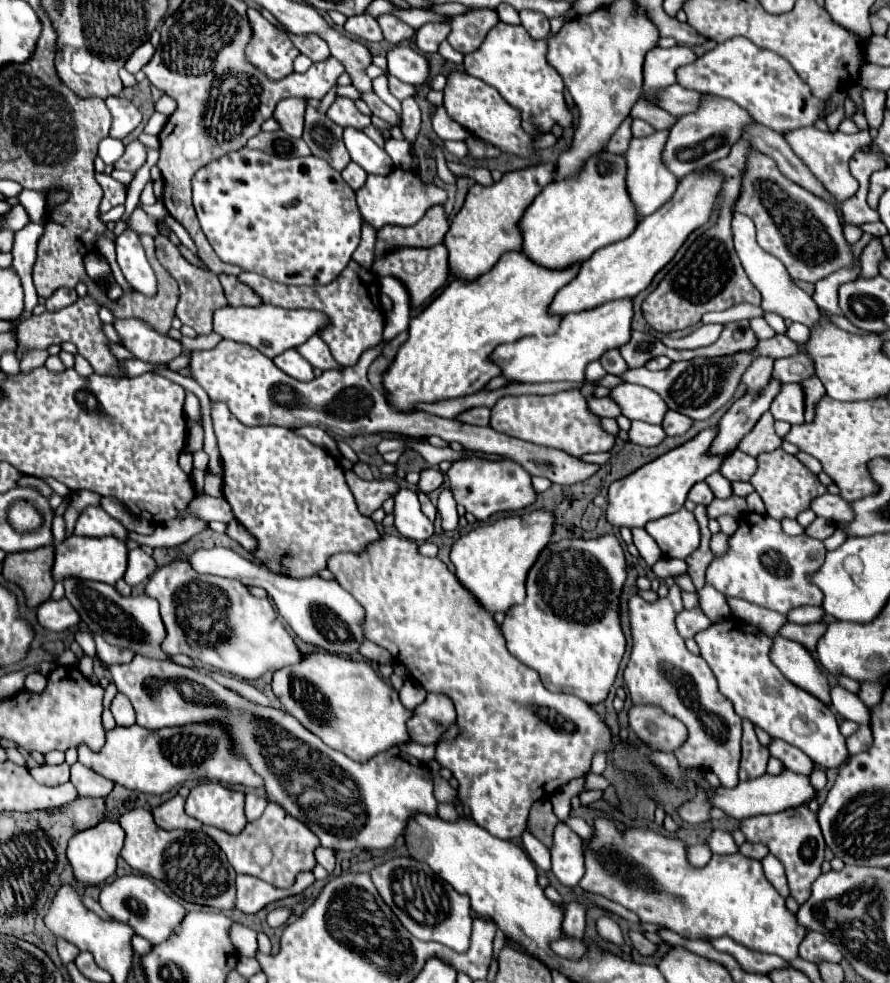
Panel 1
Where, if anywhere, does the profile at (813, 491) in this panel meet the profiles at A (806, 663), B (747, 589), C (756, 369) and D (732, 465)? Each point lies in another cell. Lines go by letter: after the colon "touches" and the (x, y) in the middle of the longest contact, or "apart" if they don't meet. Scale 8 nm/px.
A: apart
B: touches (772, 517)
C: apart
D: touches (756, 469)

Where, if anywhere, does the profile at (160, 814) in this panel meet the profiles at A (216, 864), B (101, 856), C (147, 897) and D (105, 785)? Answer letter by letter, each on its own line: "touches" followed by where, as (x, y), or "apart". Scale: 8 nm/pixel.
A: touches (173, 828)
B: apart
C: apart
D: apart

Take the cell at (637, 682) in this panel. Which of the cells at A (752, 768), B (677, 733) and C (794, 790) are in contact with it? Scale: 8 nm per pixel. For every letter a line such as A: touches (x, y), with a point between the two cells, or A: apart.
A: touches (741, 751)
B: touches (672, 716)
C: touches (729, 787)

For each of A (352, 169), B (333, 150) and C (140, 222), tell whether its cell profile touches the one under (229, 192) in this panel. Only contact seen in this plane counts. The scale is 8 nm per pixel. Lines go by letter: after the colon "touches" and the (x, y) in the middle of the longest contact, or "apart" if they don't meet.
A: touches (347, 182)
B: touches (326, 162)
C: apart

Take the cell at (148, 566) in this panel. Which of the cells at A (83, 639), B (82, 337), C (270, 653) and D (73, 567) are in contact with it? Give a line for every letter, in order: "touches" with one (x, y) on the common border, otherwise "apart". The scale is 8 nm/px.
A: apart
B: apart
C: touches (152, 575)
D: touches (127, 563)

